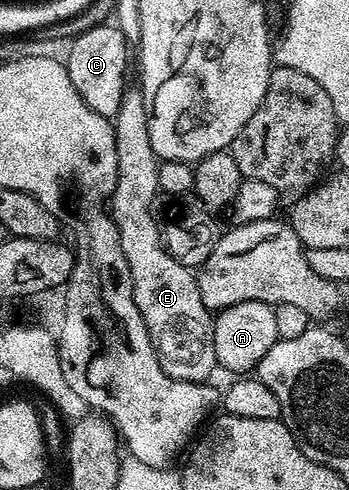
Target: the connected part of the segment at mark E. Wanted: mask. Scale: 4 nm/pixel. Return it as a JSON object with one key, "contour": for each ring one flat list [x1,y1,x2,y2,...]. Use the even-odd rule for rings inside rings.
{"contour":[[129,86,127,90,125,90,122,101,118,105,118,113,111,118,112,128,114,129,114,149,118,153,118,173,116,174,116,184,112,190,112,197,110,200,110,214,114,221,114,225,118,229,118,237,122,240,122,253,126,253,126,262,130,265,130,277,134,281,134,305,138,305,138,309,144,318,144,324,148,330,148,335,152,339,152,348,156,350,158,365,162,365,162,369,172,379,181,379,182,381,190,381,191,383,202,383,211,380,213,378,211,376,212,370,217,370,218,367,216,354,214,353,214,329,212,328,214,319,208,308,204,306,202,293,198,293,198,285,196,284,193,268,183,267,183,265,164,247,164,240,160,238,160,225,157,216,154,214,154,207,152,211,152,202,155,201,156,195,158,196,158,192,160,191,158,171,160,169,161,160,156,158,154,145,150,145,150,125,148,124,150,103,146,98,146,95,143,95,145,92,141,90,139,86,137,87,138,88]]}

